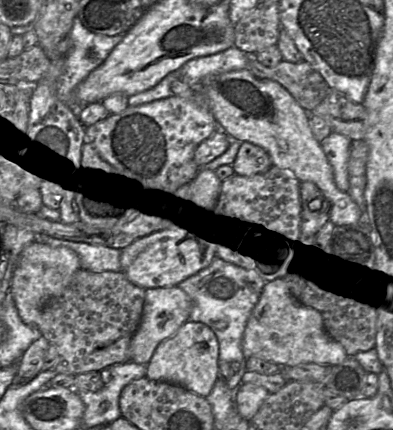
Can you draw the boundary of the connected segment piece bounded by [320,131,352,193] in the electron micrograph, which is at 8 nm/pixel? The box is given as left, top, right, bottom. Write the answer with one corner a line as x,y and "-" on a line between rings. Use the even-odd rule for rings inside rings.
332,131
320,144
332,167
337,188
342,192
348,193
348,162
352,140

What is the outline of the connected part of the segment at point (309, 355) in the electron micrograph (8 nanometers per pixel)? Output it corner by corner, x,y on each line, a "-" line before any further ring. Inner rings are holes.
283,276
263,279
260,298
247,321
242,338
245,359
255,356
281,366
304,363
339,365
347,354
344,347
325,330
320,312
312,305
296,299

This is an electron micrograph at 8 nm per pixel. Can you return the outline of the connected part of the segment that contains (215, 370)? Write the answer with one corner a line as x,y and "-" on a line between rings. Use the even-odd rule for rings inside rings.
186,321
170,338
162,341
146,364
146,377
180,385
207,397
219,378
219,343
213,330
202,322

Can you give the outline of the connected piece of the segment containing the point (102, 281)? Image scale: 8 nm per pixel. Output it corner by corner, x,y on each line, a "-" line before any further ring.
79,269
63,292
47,301
33,326
58,349
59,361
52,370
78,375
130,361
129,345
141,321
144,299
145,289
129,281
123,271

